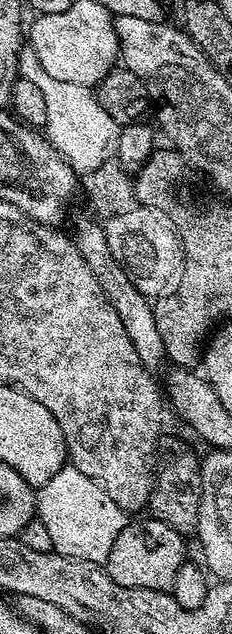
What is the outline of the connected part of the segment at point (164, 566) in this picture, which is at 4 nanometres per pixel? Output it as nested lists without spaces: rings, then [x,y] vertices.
[[[146,516],[143,522],[130,520],[124,532],[116,536],[116,544],[112,544],[112,552],[108,552],[104,568],[108,576],[124,588],[169,591],[176,580],[176,572],[180,572],[180,564],[187,557],[186,546],[182,542],[185,542],[183,535],[177,534],[159,518]]]

